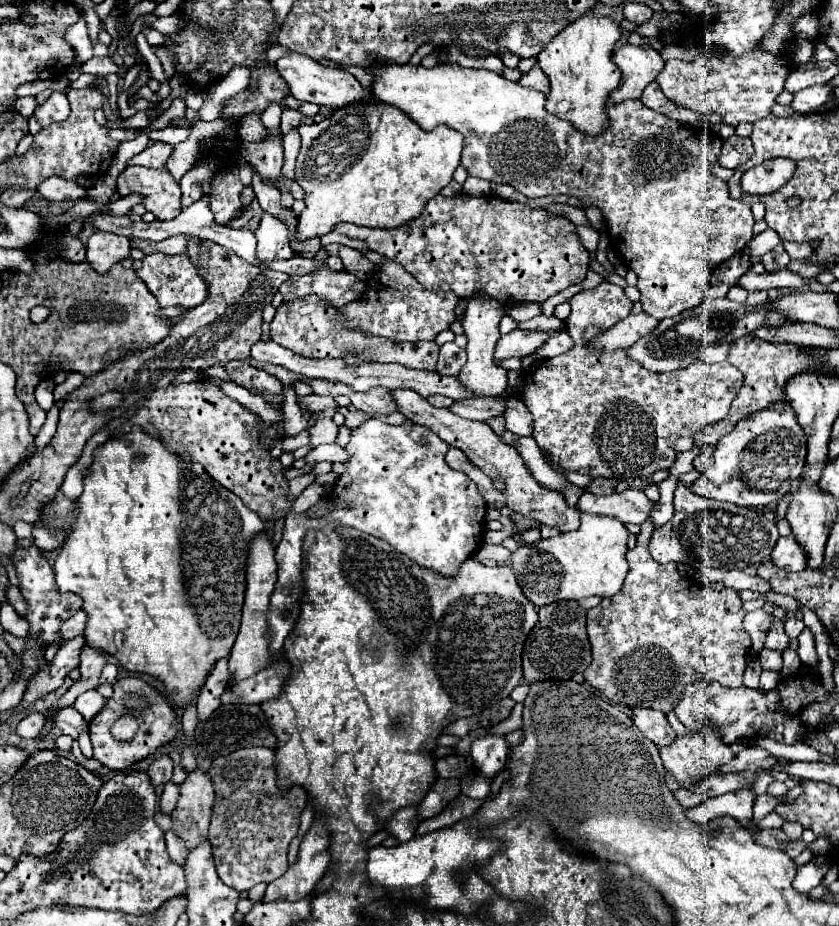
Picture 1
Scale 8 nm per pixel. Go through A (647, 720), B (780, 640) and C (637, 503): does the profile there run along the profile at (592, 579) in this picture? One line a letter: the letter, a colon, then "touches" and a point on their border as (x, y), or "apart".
A: apart
B: apart
C: touches (605, 515)

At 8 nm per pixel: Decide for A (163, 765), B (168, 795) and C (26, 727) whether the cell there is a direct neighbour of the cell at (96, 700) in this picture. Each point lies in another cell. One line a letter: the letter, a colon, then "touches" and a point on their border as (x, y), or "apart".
A: apart
B: apart
C: apart

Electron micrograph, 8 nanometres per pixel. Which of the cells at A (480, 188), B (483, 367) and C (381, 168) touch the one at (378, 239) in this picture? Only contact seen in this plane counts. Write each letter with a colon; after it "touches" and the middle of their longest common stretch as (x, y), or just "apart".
A: touches (475, 195)
B: touches (489, 296)
C: touches (391, 227)

